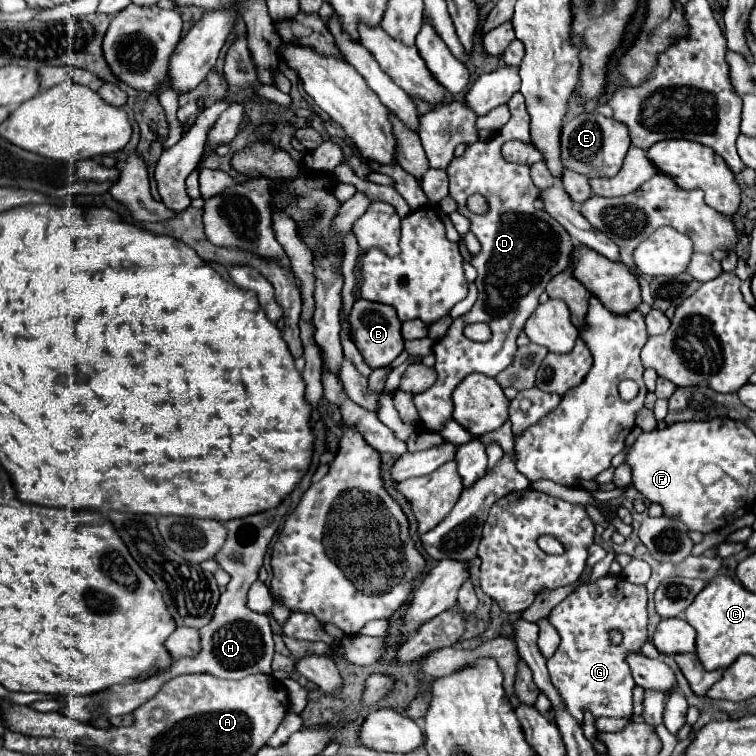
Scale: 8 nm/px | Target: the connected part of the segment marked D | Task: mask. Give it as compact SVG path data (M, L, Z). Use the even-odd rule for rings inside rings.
M521 93L511 97L509 109L511 119L503 129L499 129L487 143L479 141L469 145L465 153L461 157L453 157L447 167L449 195L457 201L457 211L471 221L471 231L481 243L481 253L473 255L471 261L477 269L475 285L479 289L479 297L473 309L457 317L445 337L433 345L433 353L437 357L437 381L427 391L413 397L419 409L421 425L431 433L439 431L441 425L451 419L451 393L465 375L483 373L495 377L513 361L517 335L523 331L525 321L539 305L539 295L545 291L547 283L569 267L569 255L573 251L573 241L567 231L551 215L537 211L533 205L539 189L531 181L531 165L509 163L501 155L503 143L511 139L533 145L533 139L529 139L529 113ZM473 193L481 193L489 201L489 211L485 215L473 215L465 207L467 197ZM475 321L485 321L491 327L493 337L487 343L475 343L463 335L465 325Z

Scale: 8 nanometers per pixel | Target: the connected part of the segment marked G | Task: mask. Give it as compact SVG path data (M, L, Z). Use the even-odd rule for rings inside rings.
M605 575L605 577L599 577L599 579L593 581L593 583L587 583L587 585L577 587L569 597L565 597L565 599L551 611L549 621L551 621L551 625L559 631L561 643L559 643L559 649L555 651L555 655L547 661L547 669L549 669L551 683L553 683L553 687L557 687L557 691L559 691L559 695L561 695L561 699L563 699L563 703L565 703L565 709L569 711L569 715L573 715L579 725L583 725L583 709L589 709L595 719L599 719L599 717L631 717L631 715L633 715L633 689L635 689L635 681L633 681L633 677L629 675L629 665L625 663L625 655L629 655L629 653L633 653L633 651L641 653L641 647L647 643L647 589L645 589L643 585L633 585L633 583L629 583L625 577ZM609 629L623 629L623 643L621 643L621 645L613 647L613 645L609 643Z

